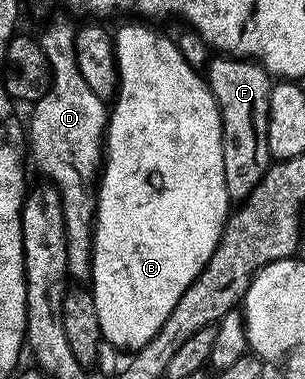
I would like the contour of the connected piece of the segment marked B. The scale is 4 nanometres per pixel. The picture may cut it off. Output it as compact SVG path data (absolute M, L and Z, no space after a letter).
M138 22L142 24L122 24L118 28L118 33L113 33L112 39L116 49L118 58L118 90L112 101L112 107L108 112L108 127L104 133L104 163L100 168L100 183L96 188L96 203L94 206L94 238L90 241L90 263L92 265L92 281L94 280L94 288L92 287L92 295L94 297L94 305L96 306L96 314L100 318L100 330L102 331L101 339L105 343L113 346L115 349L130 348L129 350L137 350L145 346L150 339L160 330L160 326L164 326L164 322L168 318L168 314L172 314L172 310L176 306L176 302L180 302L180 298L184 294L184 290L188 290L188 286L192 286L192 282L200 274L201 265L208 262L208 258L212 258L212 254L216 250L216 246L222 237L222 227L226 224L226 218L232 211L232 201L228 194L228 186L224 182L224 150L222 149L222 119L218 113L218 103L212 94L210 85L207 84L200 75L199 69L188 66L188 62L184 62L183 56L180 54L177 43L173 39L170 40L166 36L161 36L158 32L153 32L151 25L146 22Z

